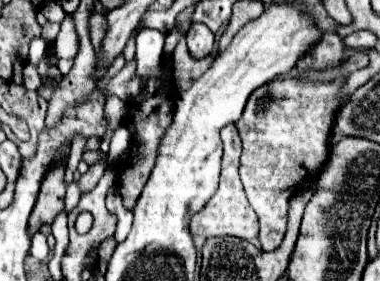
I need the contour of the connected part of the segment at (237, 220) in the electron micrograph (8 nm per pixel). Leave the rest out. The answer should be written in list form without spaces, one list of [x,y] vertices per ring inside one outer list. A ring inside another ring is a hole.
[[[228,124],[222,128],[222,142],[224,142],[224,156],[222,156],[222,176],[220,176],[220,188],[214,194],[214,198],[196,214],[190,222],[192,236],[236,236],[242,240],[254,240],[258,236],[258,218],[254,210],[250,210],[250,204],[246,200],[246,194],[242,190],[242,182],[239,175],[240,156],[242,144],[234,124]]]

